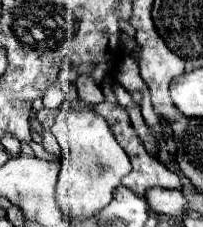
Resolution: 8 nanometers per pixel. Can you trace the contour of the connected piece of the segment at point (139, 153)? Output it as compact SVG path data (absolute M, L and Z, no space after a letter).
M102 102L102 104L94 106L94 110L96 110L98 114L102 114L102 116L106 116L106 118L108 118L108 124L110 124L110 128L112 128L112 132L114 132L116 140L120 142L120 146L124 148L124 152L126 152L126 154L128 154L128 158L130 158L132 172L130 172L130 174L126 174L126 176L122 178L122 184L124 184L128 190L132 190L132 192L134 192L134 194L138 194L138 196L144 196L144 190L146 190L146 188L152 188L152 186L182 188L182 186L180 186L178 176L176 176L172 170L168 170L164 164L160 164L154 156L150 156L150 154L146 152L146 148L144 148L142 140L138 138L136 130L134 130L134 128L132 128L132 124L130 124L130 116L128 116L128 112L126 112L126 110L124 110L118 102Z

